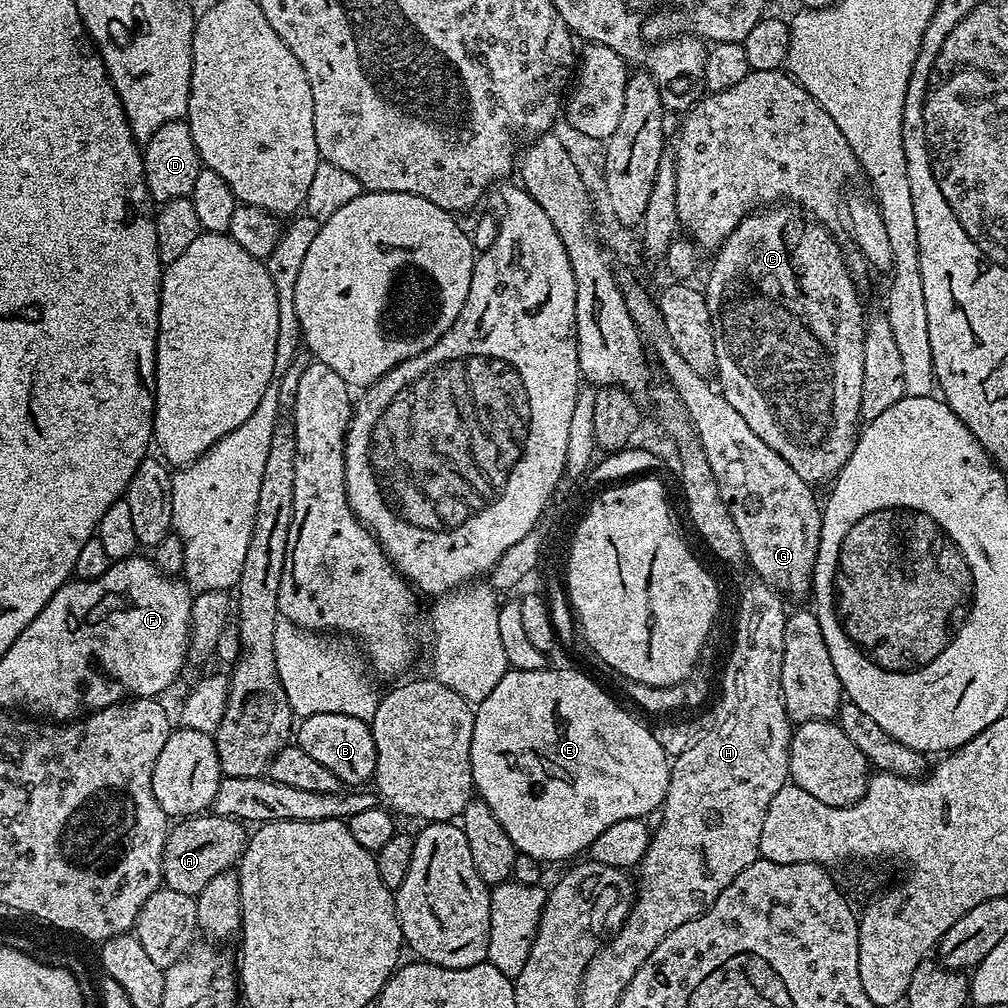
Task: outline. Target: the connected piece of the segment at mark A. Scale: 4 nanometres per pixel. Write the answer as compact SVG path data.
M201 814L173 823L162 854L163 887L197 896L214 874L229 871L239 861L246 843L244 828L241 821L215 814Z

